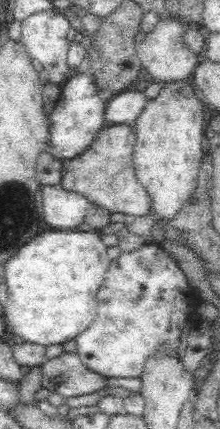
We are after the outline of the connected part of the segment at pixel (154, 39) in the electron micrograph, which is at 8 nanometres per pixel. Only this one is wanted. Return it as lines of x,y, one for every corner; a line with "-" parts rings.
171,17
161,19
153,31
147,31
144,41
136,45
136,53
141,63
144,76
151,83
157,82
164,85
171,81
187,81
191,78
193,70
197,67
199,56
190,51
182,42
182,33
190,25
177,21

